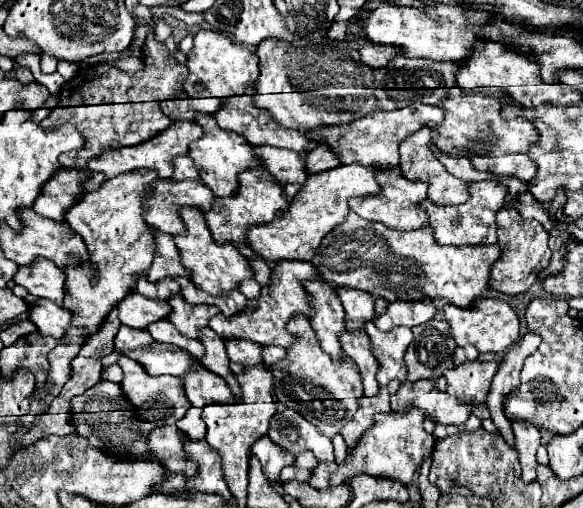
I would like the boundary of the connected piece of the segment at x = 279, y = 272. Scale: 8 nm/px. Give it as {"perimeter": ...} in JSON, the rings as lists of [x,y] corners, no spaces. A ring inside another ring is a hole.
{"perimeter":[[[278,261],[276,265],[272,265],[272,277],[270,283],[266,287],[262,287],[262,293],[258,299],[248,301],[248,309],[244,313],[238,313],[236,317],[222,317],[216,315],[210,319],[210,329],[216,331],[222,339],[228,337],[238,337],[238,339],[248,339],[260,345],[280,345],[280,347],[288,347],[292,345],[292,341],[296,341],[296,337],[292,337],[292,333],[288,333],[286,325],[292,317],[296,317],[298,313],[312,317],[312,305],[306,299],[306,289],[304,289],[304,281],[314,281],[320,279],[320,273],[316,273],[316,267],[312,263],[304,263],[304,261]]]}

